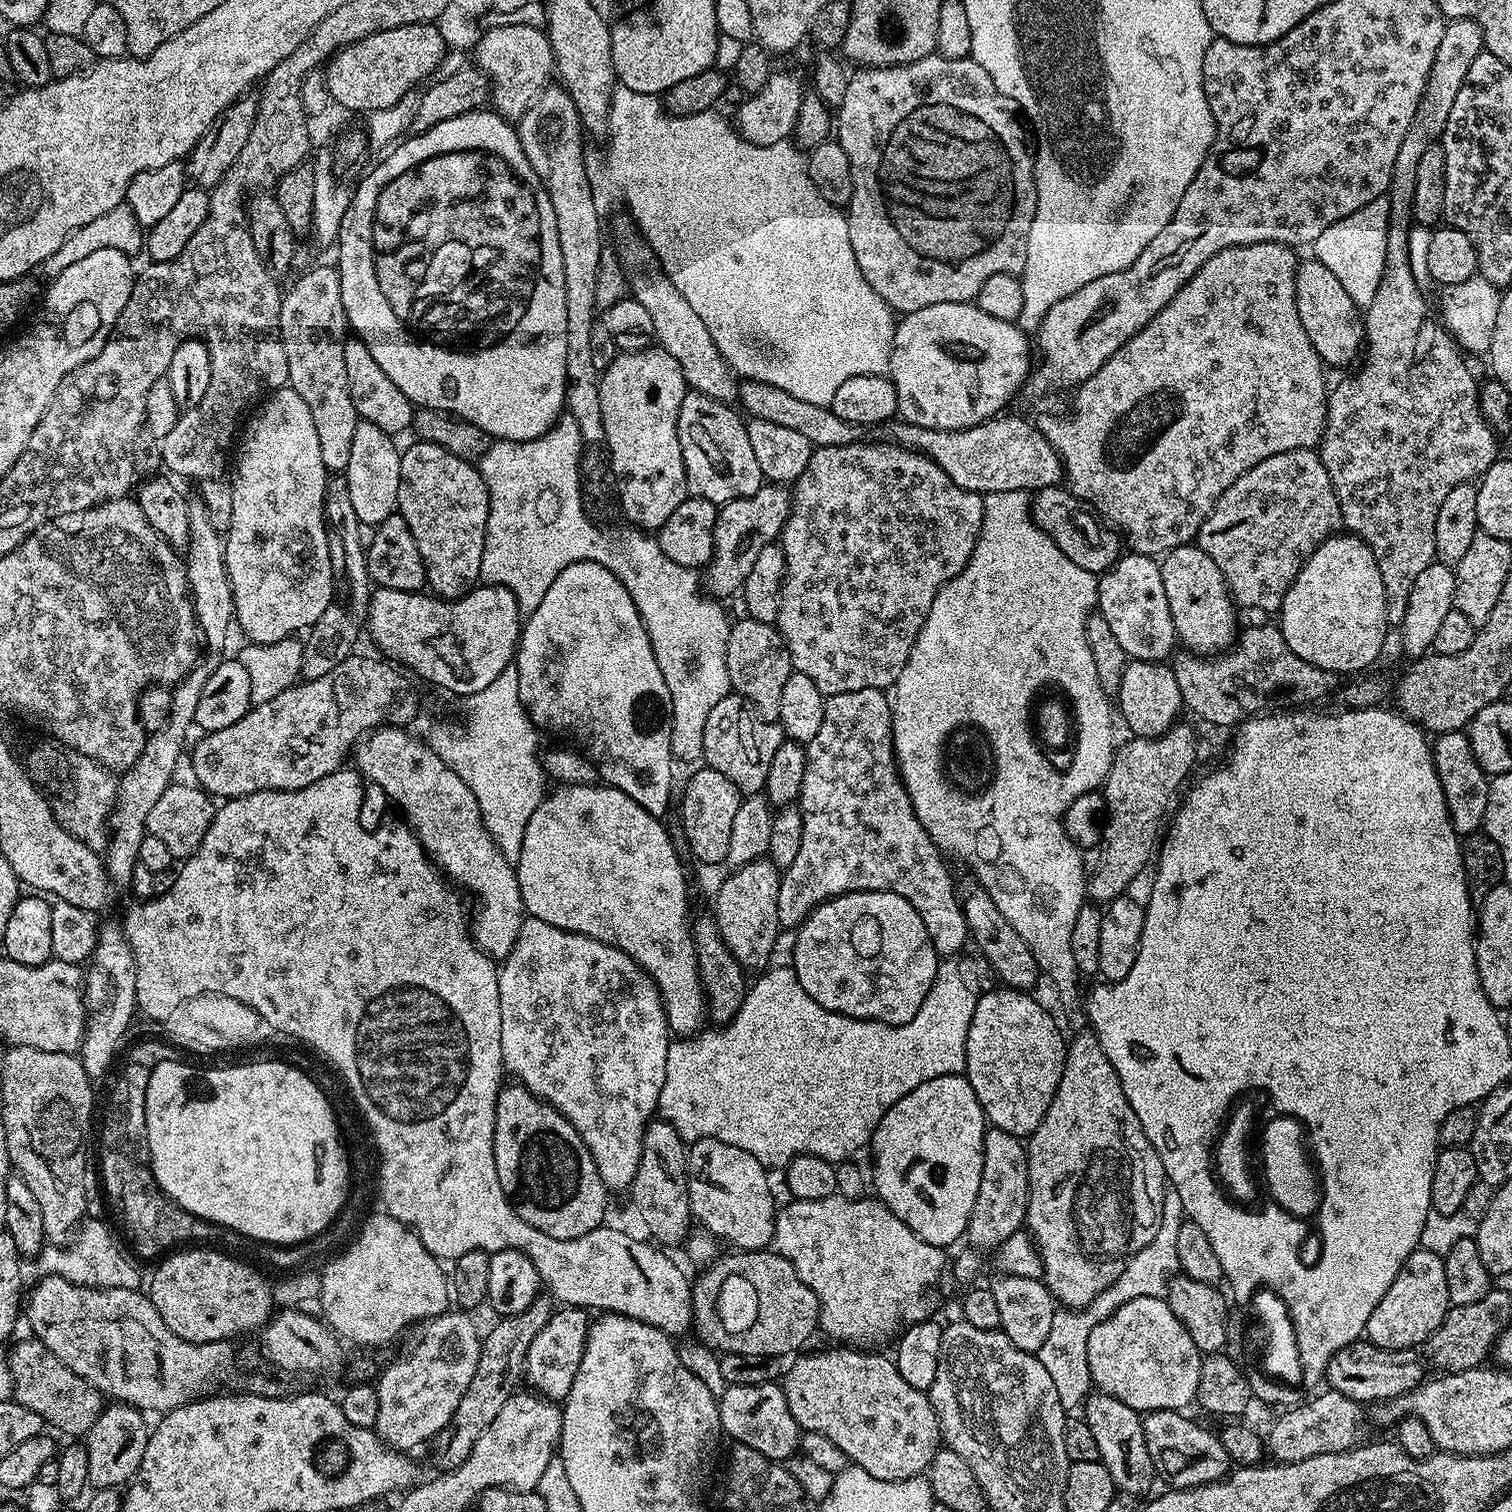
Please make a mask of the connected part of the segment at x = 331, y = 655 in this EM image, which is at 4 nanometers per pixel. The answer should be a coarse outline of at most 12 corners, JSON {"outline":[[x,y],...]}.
{"outline":[[329,475],[327,527],[346,549],[348,601],[307,629],[300,671],[322,678],[353,655],[374,591],[347,475]]}

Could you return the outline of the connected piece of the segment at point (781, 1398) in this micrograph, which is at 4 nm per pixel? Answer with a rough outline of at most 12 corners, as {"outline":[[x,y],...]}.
{"outline":[[779,1383],[719,1395],[721,1431],[787,1462],[802,1430]]}

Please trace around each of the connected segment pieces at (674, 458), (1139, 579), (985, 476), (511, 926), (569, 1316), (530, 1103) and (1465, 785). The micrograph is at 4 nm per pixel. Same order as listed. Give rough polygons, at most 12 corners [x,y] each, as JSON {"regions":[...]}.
{"regions":[[[621,351],[599,377],[620,508],[658,530],[689,495],[682,366]],[[1121,555],[1096,602],[1132,660],[1178,644],[1160,565]],[[1001,414],[957,432],[907,422],[883,439],[928,456],[962,490],[1065,479],[1039,427]],[[400,726],[354,749],[432,863],[493,960],[526,919],[470,786]],[[560,1306],[534,1334],[531,1391],[567,1398],[588,1341],[583,1308]],[[519,1082],[496,1103],[494,1166],[556,1240],[605,1223],[578,1130]],[[1467,731],[1439,733],[1432,757],[1452,829],[1481,831],[1490,777]]]}

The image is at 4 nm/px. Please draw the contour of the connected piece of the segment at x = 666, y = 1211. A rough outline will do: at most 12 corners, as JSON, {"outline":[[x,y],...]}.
{"outline":[[653,1118],[630,1189],[647,1235],[683,1245],[694,1228],[688,1148]]}

